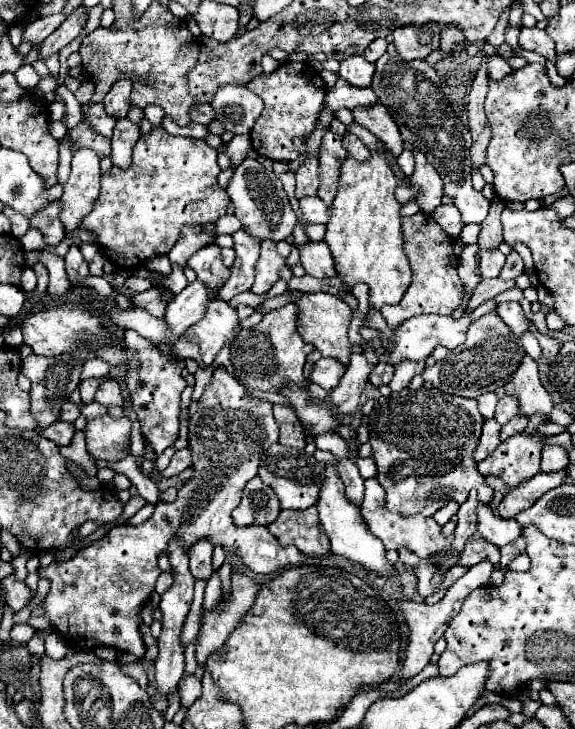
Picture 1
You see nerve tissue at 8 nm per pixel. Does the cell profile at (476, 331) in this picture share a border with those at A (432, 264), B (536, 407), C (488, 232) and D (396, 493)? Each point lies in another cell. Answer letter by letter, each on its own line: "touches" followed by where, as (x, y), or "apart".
A: apart
B: touches (514, 372)
C: apart
D: touches (449, 393)

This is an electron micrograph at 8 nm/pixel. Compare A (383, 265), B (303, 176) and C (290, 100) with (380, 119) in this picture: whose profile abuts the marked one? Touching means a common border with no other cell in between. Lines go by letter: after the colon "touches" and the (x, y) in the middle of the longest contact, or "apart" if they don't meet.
A: touches (386, 147)
B: apart
C: apart

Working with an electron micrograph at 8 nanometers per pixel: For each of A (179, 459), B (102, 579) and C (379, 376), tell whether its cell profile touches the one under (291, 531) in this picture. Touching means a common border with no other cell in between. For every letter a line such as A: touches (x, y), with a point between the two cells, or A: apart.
A: apart
B: touches (289, 545)
C: apart

